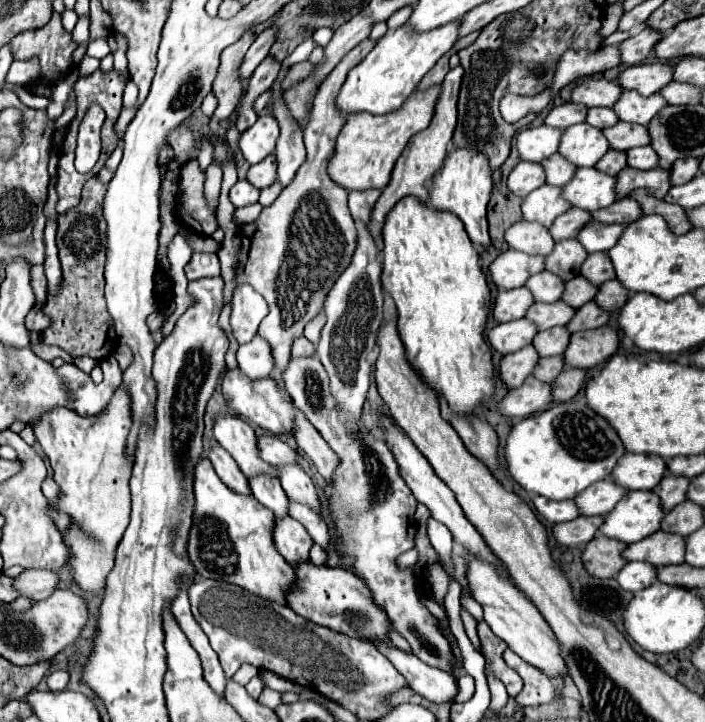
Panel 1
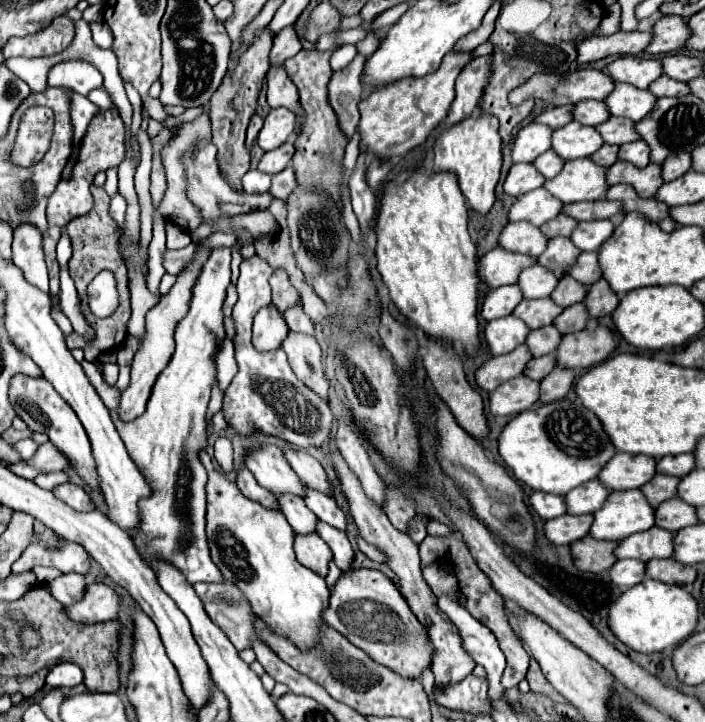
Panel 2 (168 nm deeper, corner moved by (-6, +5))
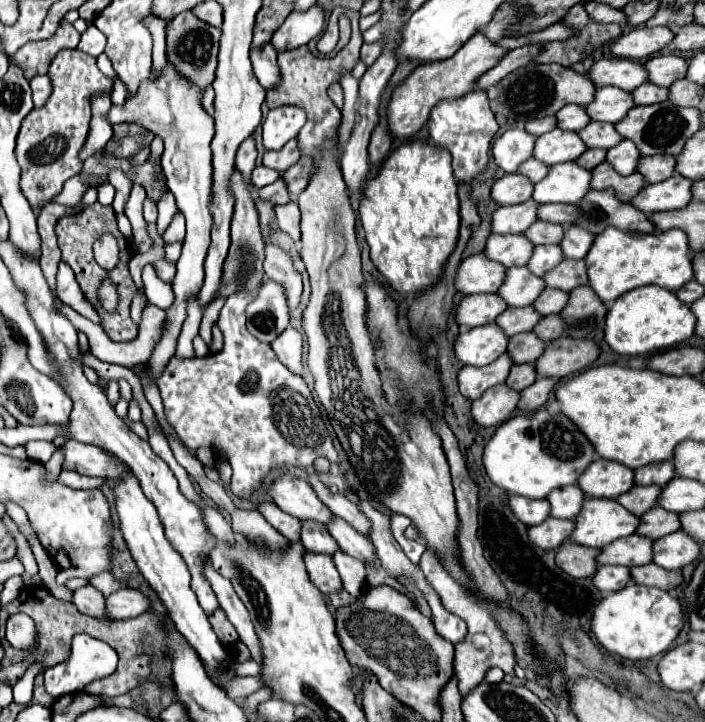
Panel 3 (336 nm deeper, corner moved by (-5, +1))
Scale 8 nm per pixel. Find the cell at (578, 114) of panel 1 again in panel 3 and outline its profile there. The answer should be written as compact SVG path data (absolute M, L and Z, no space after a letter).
M543 117L543 119L527 121L525 131L531 133L531 135L543 135L543 133L547 133L547 131L551 131L551 129L555 129L555 127L557 127L557 123L555 123L553 117Z

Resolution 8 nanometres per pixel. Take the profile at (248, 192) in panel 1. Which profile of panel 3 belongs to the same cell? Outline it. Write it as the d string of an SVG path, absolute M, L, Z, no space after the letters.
M255 167L253 169L253 183L257 189L273 183L277 177L279 177L279 173L275 169L269 169L269 167Z

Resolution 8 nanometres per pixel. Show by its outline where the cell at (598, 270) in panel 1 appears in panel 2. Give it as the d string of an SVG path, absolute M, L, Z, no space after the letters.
M596 251L592 253L582 253L576 261L576 265L568 271L568 275L572 275L576 281L584 283L584 285L592 285L596 283L596 279L602 277L602 271L600 271L600 263L596 259Z

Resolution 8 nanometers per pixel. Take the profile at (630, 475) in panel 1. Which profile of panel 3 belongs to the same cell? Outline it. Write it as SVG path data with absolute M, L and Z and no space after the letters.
M595 459L587 471L579 477L579 489L587 497L605 497L605 499L615 499L621 493L629 491L635 481L633 481L633 471L607 459Z

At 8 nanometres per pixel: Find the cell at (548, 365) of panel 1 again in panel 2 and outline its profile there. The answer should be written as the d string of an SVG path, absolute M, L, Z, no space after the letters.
M542 355L542 357L532 359L526 365L524 375L528 375L530 379L536 379L536 381L542 381L554 367L556 367L556 357L554 355Z

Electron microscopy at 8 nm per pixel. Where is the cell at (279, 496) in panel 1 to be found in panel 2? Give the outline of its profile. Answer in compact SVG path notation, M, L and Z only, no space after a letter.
M276 495L276 499L282 515L286 515L286 521L292 525L296 533L314 531L318 517L306 507L304 499L300 499L298 495Z

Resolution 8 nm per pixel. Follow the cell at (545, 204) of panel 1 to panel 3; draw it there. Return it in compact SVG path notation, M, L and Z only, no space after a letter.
M533 199L519 203L519 205L509 205L509 207L499 207L491 215L491 231L497 235L507 235L507 233L523 233L531 223L537 221L537 205Z

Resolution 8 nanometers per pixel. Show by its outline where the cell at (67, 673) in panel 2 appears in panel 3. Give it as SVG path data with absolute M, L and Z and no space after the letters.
M79 633L71 641L69 659L63 661L63 663L57 663L57 665L53 665L53 667L49 667L45 671L45 689L53 697L61 697L61 695L75 693L75 691L83 691L83 687L87 683L111 675L115 671L115 667L117 667L117 653L107 643Z

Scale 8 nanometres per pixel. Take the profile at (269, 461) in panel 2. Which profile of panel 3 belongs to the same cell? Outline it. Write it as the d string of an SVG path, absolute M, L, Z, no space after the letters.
M285 473L279 481L275 481L269 495L277 503L277 507L301 521L317 521L321 525L327 525L333 519L333 513L315 495L313 487L307 481L297 479L293 473Z

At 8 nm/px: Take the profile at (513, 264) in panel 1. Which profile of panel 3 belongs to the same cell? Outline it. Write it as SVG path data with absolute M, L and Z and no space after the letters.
M483 253L465 257L455 273L455 287L461 295L495 293L505 279L505 267L485 259Z

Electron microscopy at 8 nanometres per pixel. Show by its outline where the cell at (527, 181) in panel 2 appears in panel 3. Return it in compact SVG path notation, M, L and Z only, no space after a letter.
M511 173L511 175L505 175L505 177L497 179L495 185L493 185L493 189L491 189L491 197L499 205L525 203L527 199L531 199L531 195L533 195L531 181L525 179L519 173Z

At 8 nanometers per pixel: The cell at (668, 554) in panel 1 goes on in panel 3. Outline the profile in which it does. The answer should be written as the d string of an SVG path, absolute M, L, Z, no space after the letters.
M639 535L615 539L615 543L609 543L607 547L601 549L601 553L597 555L597 563L599 565L625 565L625 567L647 565L653 561L651 543L653 543L651 539L645 539Z

